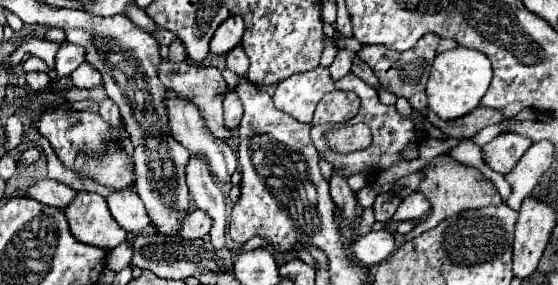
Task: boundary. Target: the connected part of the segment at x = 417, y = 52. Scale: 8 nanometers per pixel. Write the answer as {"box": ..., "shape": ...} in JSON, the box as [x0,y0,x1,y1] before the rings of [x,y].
{"box":[357,34,439,114],"shape":[[[425,34],[421,40],[417,40],[417,44],[407,50],[405,54],[397,54],[397,52],[391,52],[391,50],[385,50],[385,46],[363,46],[357,56],[359,60],[363,60],[365,64],[371,66],[371,70],[375,72],[375,76],[379,78],[381,86],[391,90],[393,94],[397,96],[403,96],[409,100],[409,104],[423,114],[423,110],[427,108],[425,102],[427,102],[427,94],[425,94],[425,84],[427,84],[427,78],[429,78],[429,70],[431,70],[431,64],[433,64],[433,58],[435,58],[435,50],[437,50],[437,44],[439,44],[439,36],[435,34]]]}

